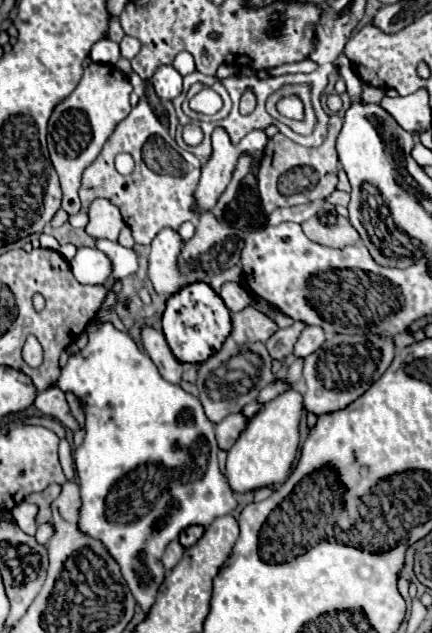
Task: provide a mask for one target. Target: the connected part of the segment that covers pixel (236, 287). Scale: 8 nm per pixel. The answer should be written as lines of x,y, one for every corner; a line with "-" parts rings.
226,282
222,286
220,296
230,312
240,312
250,304
250,294
244,288
244,284
240,284
240,282

